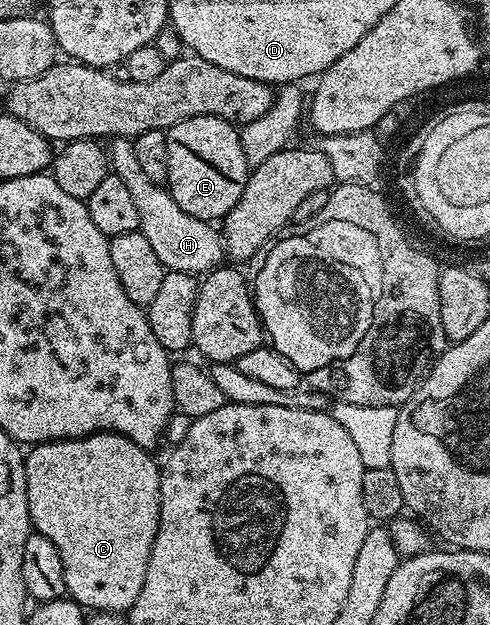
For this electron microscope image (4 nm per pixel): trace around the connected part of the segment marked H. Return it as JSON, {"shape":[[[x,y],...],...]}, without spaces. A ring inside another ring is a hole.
{"shape":[[[114,138],[111,145],[113,150],[111,146],[108,155],[112,173],[117,174],[119,180],[123,180],[123,185],[127,187],[127,192],[139,211],[140,232],[147,236],[155,256],[159,256],[166,271],[178,270],[184,274],[201,276],[222,265],[227,254],[222,231],[212,222],[204,222],[183,212],[183,208],[175,204],[165,186],[155,184],[155,180],[151,180],[143,173],[132,138]]]}

